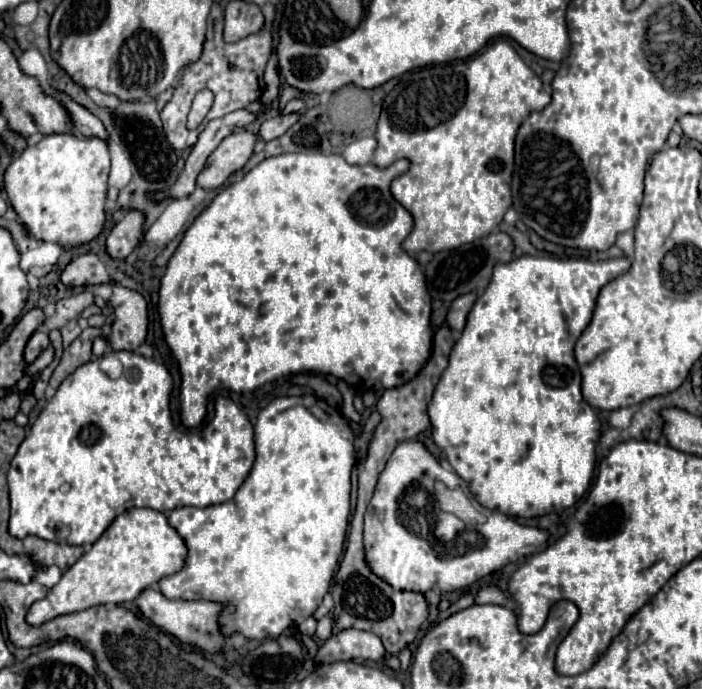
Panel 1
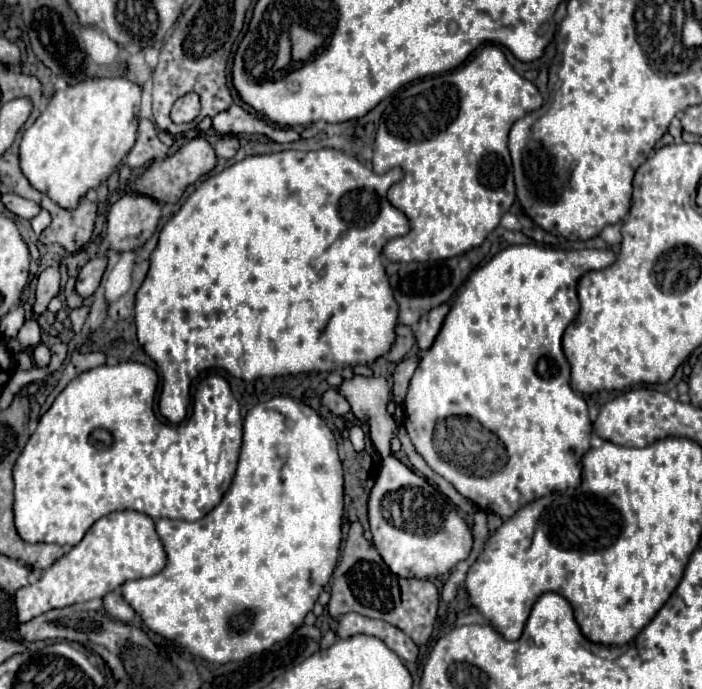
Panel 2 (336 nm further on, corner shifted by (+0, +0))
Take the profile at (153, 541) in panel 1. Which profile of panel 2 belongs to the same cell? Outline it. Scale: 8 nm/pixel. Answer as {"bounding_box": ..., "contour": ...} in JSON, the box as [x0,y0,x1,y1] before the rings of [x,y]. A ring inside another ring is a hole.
{"bounding_box":[16,510,166,622],"contour":[[[122,510],[122,512],[112,512],[92,524],[92,528],[86,532],[80,544],[76,544],[68,554],[58,558],[38,582],[28,584],[16,592],[16,612],[20,622],[28,622],[52,608],[66,608],[76,602],[88,602],[92,598],[102,598],[106,592],[112,592],[120,588],[126,580],[136,580],[136,578],[146,578],[158,574],[166,566],[166,552],[162,548],[162,542],[158,540],[158,534],[154,530],[154,520],[142,512],[134,510]]]}

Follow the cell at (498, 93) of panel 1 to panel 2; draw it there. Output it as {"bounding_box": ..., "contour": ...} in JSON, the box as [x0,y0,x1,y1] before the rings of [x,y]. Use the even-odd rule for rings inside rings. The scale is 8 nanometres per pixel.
{"bounding_box":[374,44,542,262],"contour":[[[486,44],[482,46],[464,66],[452,70],[452,72],[446,72],[446,74],[440,74],[440,76],[430,76],[430,78],[424,78],[424,80],[418,80],[416,84],[408,86],[408,88],[402,88],[398,90],[390,104],[386,106],[382,118],[380,118],[380,124],[378,124],[378,132],[376,132],[376,142],[374,142],[374,172],[376,174],[384,174],[386,170],[398,166],[402,168],[404,172],[404,178],[400,182],[396,182],[390,190],[388,190],[388,200],[392,206],[396,206],[400,212],[406,214],[406,218],[410,220],[410,232],[406,236],[400,236],[400,238],[394,238],[390,240],[386,246],[384,246],[384,256],[392,262],[428,262],[428,260],[448,260],[448,258],[454,258],[454,256],[460,256],[476,246],[480,246],[486,236],[500,224],[500,218],[504,212],[508,212],[508,208],[512,206],[514,202],[514,196],[516,196],[516,190],[514,190],[514,178],[510,176],[510,170],[512,170],[512,162],[510,162],[510,152],[508,152],[508,132],[512,128],[512,124],[520,118],[524,118],[526,114],[534,110],[538,110],[542,106],[542,96],[538,92],[538,88],[528,82],[527,79],[516,74],[514,68],[506,62],[506,56],[504,52],[494,46],[494,44]]]}

